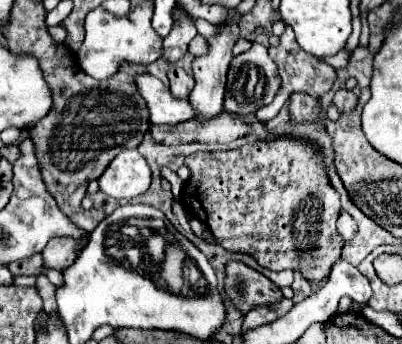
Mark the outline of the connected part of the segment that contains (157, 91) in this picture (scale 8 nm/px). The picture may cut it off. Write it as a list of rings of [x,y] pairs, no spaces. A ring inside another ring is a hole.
[[[142,73],[134,79],[138,93],[144,97],[150,113],[150,123],[182,123],[194,117],[194,109],[188,99],[172,97],[170,89],[164,83],[150,75]]]

